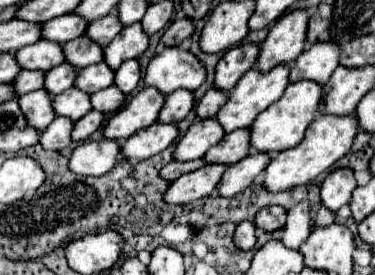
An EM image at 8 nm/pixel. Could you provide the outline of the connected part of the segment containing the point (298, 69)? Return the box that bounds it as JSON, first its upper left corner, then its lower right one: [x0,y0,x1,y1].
[290,41,340,83]

